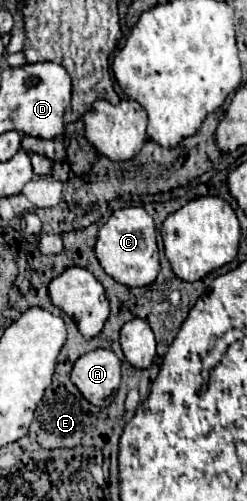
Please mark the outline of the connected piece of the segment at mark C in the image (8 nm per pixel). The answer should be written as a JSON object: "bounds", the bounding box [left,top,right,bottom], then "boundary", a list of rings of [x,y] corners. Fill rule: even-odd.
{"bounds":[94,207,160,287],"boundary":[[[124,207],[124,209],[114,211],[110,215],[110,219],[98,229],[94,253],[96,253],[102,269],[112,279],[116,279],[128,287],[150,285],[160,271],[154,221],[142,207]]]}

